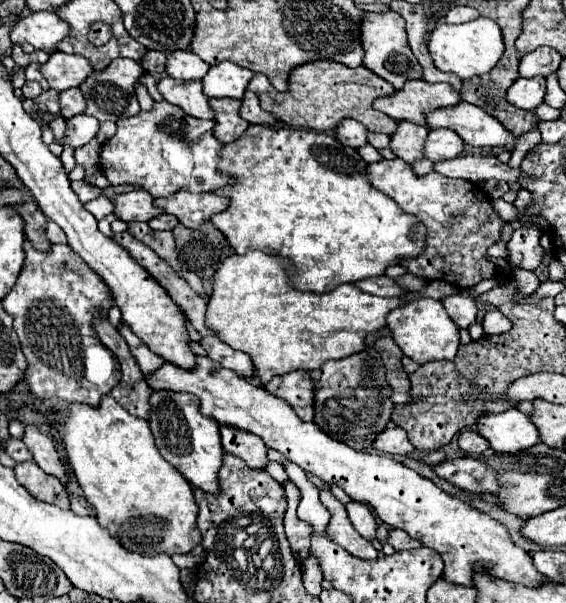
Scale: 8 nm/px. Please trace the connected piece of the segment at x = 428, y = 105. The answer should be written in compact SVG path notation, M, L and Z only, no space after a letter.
M411 80L393 96L375 100L373 108L395 120L407 120L419 126L427 126L427 112L457 106L461 102L461 94L449 84L427 84L425 80Z

